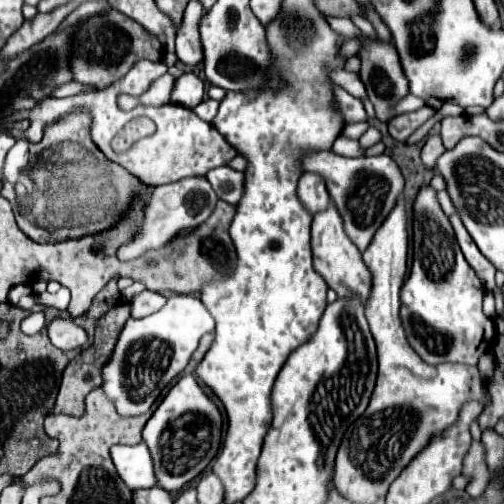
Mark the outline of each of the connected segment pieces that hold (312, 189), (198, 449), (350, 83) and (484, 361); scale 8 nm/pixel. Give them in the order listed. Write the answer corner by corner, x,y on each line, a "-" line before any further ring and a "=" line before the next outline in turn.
304,172
298,182
298,198
312,214
324,210
330,202
330,194
326,190
324,178
316,172
=
194,374
182,376
160,402
142,432
144,442
154,458
158,486
168,492
178,492
184,484
194,480
220,450
222,414
208,394
200,388
=
332,68
328,76
330,76
330,80
332,80
332,82
336,82
336,84
344,84
344,86
346,86
346,90
348,90
350,94
356,94
356,98
364,98
364,96
366,96
364,84
360,82
358,74
350,74
350,72
340,72
340,70
=
484,354
482,358
480,358
480,362
478,362
478,368
480,368
480,372
484,374
484,378
492,378
492,374
494,374
494,358
490,356
490,354

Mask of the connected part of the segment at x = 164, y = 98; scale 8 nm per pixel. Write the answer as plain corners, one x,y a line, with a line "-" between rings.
164,74
162,78
158,78
150,86
150,90
144,96
140,96
140,102
142,104
166,104
166,102
170,102
174,82
176,82
176,78
172,74

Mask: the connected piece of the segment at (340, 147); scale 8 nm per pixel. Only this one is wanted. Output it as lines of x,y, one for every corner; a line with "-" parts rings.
338,136
334,146
332,146
332,152
334,154
340,154
340,156
362,156
364,150
360,148
358,140
350,140
346,136

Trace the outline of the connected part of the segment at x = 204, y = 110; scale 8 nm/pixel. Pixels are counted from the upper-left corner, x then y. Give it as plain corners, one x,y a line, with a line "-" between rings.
206,98
206,100
204,100
204,102
200,102
194,110
196,110
196,114
198,114
204,122
212,122
212,120
214,120
214,116
218,114
218,106
220,106
220,102
218,102
218,100

